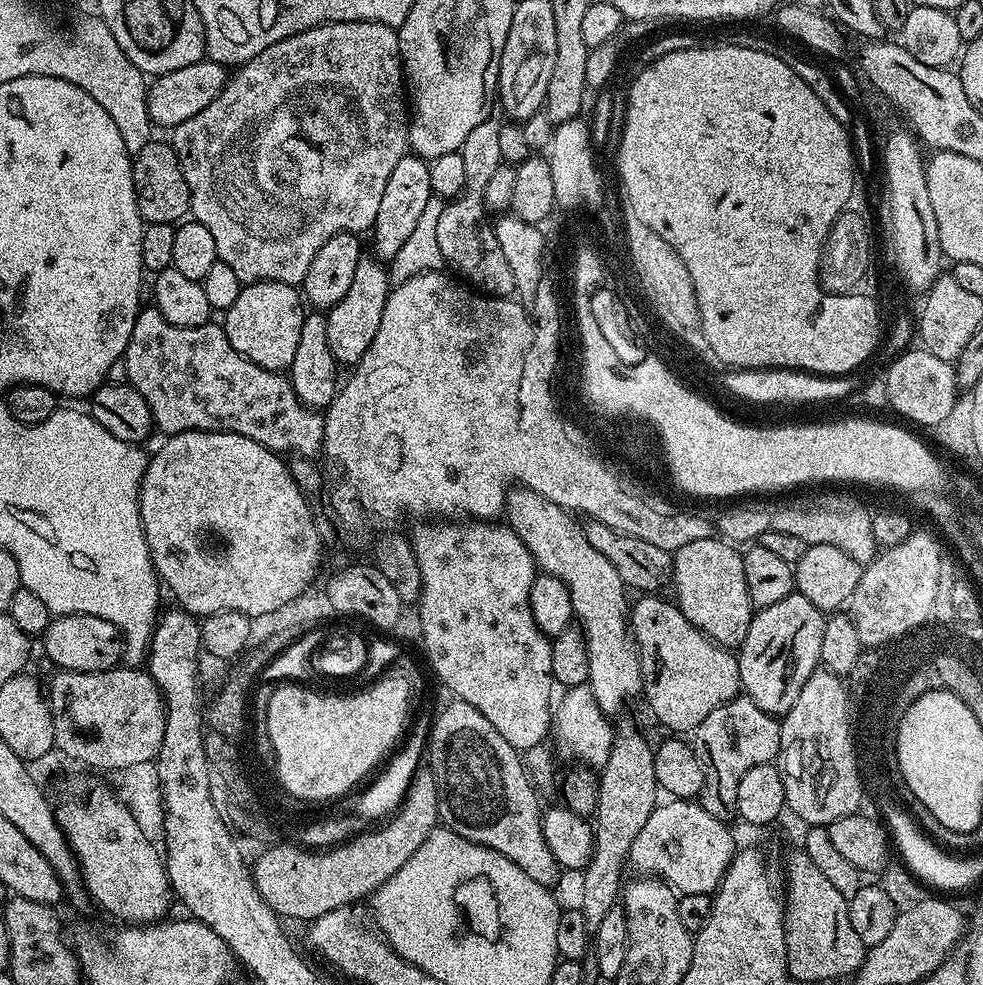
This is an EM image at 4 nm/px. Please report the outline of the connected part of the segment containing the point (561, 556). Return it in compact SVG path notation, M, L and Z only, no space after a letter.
M523 486L509 488L508 497L504 500L503 515L506 517L508 527L516 531L518 538L522 538L526 550L530 550L530 554L536 559L537 569L562 581L570 594L573 617L578 621L588 647L587 687L592 689L598 706L606 714L622 711L627 700L641 695L644 683L640 673L640 654L630 631L630 600L624 597L626 586L618 570L614 570L614 566L610 566L607 558L602 558L602 554L598 554L598 550L594 550L590 542L586 542L581 521L573 513L550 502L550 498L542 498L542 494L534 490Z

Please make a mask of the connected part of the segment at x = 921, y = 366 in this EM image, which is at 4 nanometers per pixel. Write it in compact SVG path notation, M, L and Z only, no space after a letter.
M912 346L907 351L891 361L888 376L883 377L884 385L888 391L888 408L896 411L898 415L913 420L916 424L935 426L957 409L958 385L956 382L956 369L949 361L934 358L923 346Z

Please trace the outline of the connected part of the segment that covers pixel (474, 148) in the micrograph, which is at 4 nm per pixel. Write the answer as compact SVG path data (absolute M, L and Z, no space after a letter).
M489 118L474 126L462 142L459 152L465 169L465 186L458 196L443 205L436 235L445 263L460 272L471 287L493 297L511 297L515 288L510 264L503 255L493 225L484 220L488 216L484 205L485 187L503 163L499 149L500 124L494 120Z

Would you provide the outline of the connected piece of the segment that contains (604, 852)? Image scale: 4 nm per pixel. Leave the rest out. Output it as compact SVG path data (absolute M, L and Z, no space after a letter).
M624 720L614 728L610 758L599 769L599 798L594 813L594 851L587 868L583 869L584 885L580 888L580 913L586 918L589 933L595 934L602 918L609 910L618 907L622 896L620 875L626 869L626 857L634 838L638 838L642 826L658 803L658 785L654 774L653 745L636 729L632 720Z

